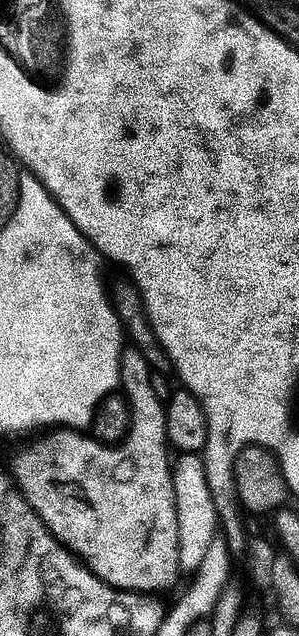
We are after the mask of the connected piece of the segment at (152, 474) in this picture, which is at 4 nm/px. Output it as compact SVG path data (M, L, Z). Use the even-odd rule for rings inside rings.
M135 347L123 348L122 367L128 371L128 385L130 381L134 388L132 424L126 440L115 447L103 445L86 435L75 435L70 431L57 432L58 435L47 441L33 444L28 456L20 462L20 488L26 496L26 502L34 508L36 515L40 515L50 534L105 585L130 595L154 595L150 593L162 593L172 588L182 573L178 550L178 504L171 450L166 435L166 405L152 391L152 368L141 350Z

